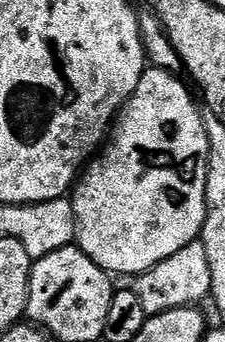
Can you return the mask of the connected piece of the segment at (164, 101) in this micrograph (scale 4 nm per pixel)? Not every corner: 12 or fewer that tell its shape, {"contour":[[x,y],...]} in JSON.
{"contour":[[146,67],[72,189],[76,243],[142,276],[200,237],[209,143]]}

